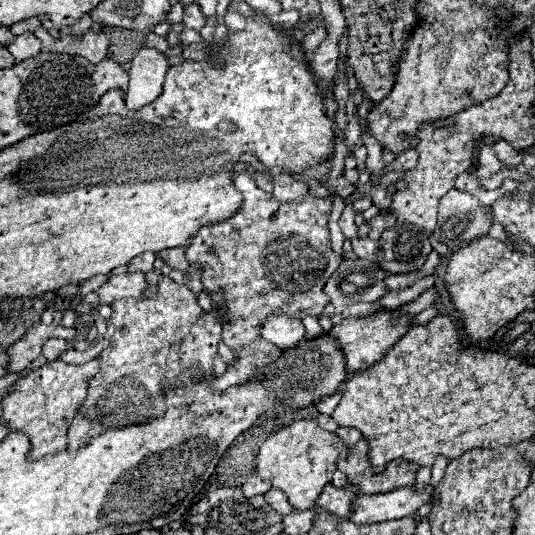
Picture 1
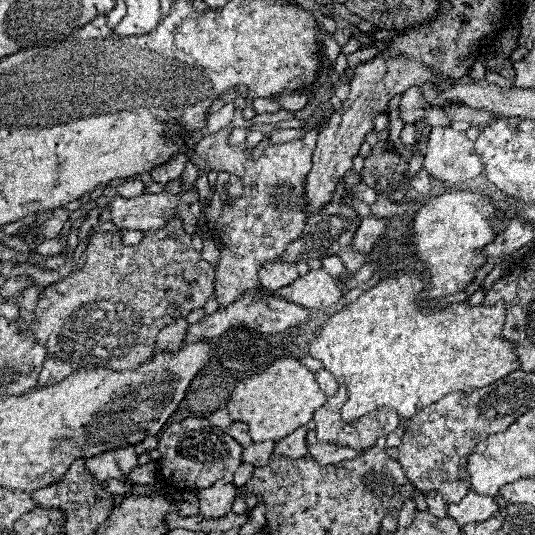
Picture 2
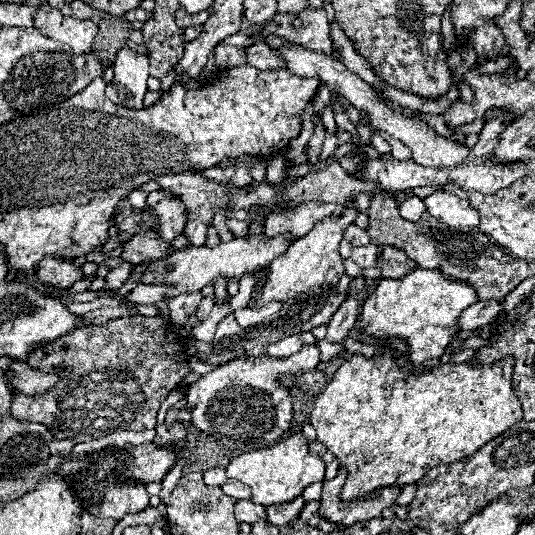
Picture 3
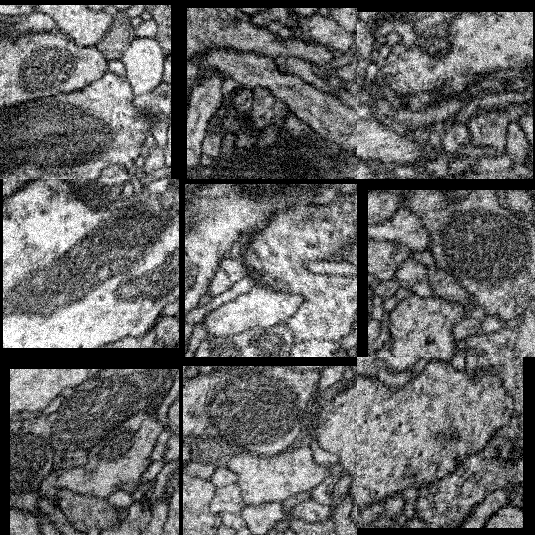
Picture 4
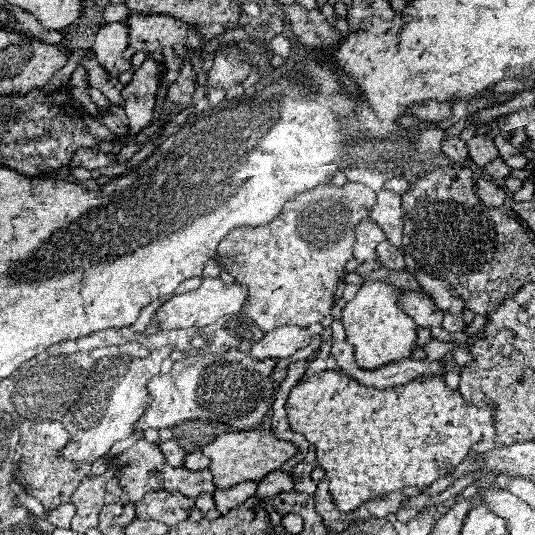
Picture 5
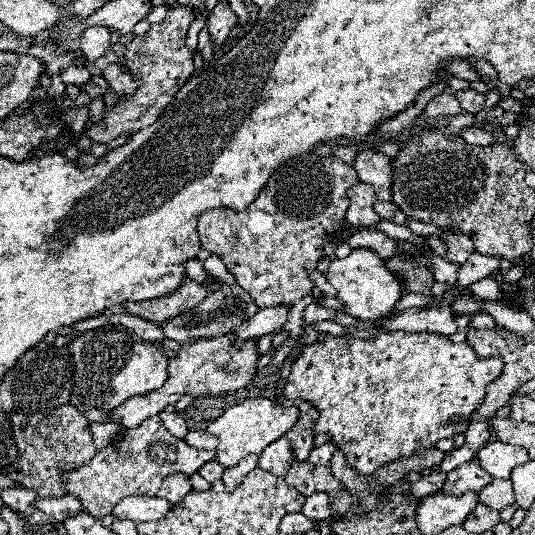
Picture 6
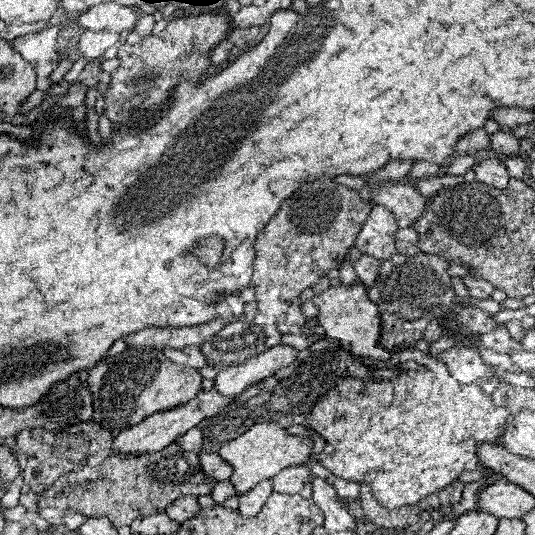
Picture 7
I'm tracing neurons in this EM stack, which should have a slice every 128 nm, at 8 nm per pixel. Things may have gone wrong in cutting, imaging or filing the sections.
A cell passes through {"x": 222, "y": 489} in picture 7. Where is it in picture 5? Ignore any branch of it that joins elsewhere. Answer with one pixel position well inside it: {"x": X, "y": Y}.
{"x": 205, "y": 501}

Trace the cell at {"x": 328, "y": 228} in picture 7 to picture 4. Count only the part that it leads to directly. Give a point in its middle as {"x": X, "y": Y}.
{"x": 311, "y": 233}

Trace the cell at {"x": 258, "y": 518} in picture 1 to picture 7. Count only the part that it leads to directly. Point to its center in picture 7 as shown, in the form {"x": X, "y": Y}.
{"x": 186, "y": 507}

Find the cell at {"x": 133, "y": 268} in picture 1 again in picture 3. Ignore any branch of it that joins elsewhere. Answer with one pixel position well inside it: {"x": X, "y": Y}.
{"x": 144, "y": 246}

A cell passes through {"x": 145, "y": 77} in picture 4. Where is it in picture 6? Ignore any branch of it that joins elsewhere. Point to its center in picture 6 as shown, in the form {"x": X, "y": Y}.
{"x": 95, "y": 43}

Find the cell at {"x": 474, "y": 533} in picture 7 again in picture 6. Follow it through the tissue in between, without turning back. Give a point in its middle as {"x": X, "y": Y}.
{"x": 469, "y": 478}

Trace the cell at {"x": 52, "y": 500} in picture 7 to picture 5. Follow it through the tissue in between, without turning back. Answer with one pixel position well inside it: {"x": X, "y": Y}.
{"x": 144, "y": 469}

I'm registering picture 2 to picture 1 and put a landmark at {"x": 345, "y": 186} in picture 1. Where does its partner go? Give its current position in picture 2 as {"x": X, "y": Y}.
{"x": 335, "y": 123}

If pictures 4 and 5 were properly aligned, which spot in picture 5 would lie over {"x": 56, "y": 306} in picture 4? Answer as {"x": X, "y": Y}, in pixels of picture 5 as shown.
{"x": 27, "y": 286}

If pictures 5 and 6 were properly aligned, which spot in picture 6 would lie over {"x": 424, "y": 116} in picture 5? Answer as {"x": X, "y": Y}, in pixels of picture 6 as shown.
{"x": 408, "y": 60}

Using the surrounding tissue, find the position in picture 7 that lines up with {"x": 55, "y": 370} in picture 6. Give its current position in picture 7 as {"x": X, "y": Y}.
{"x": 81, "y": 395}

